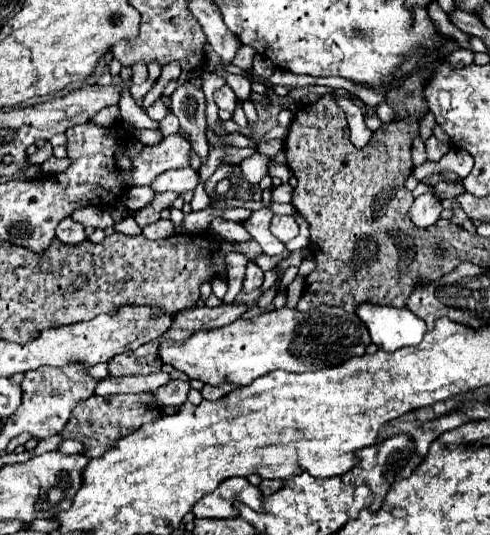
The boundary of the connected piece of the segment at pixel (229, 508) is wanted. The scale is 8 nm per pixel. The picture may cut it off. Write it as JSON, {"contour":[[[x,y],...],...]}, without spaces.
{"contour":[[[231,477],[219,483],[219,487],[213,493],[205,493],[193,505],[191,513],[195,517],[209,517],[209,519],[237,517],[239,513],[233,507],[237,499],[241,499],[251,509],[261,511],[261,491],[255,485],[251,485],[245,477]]]}

